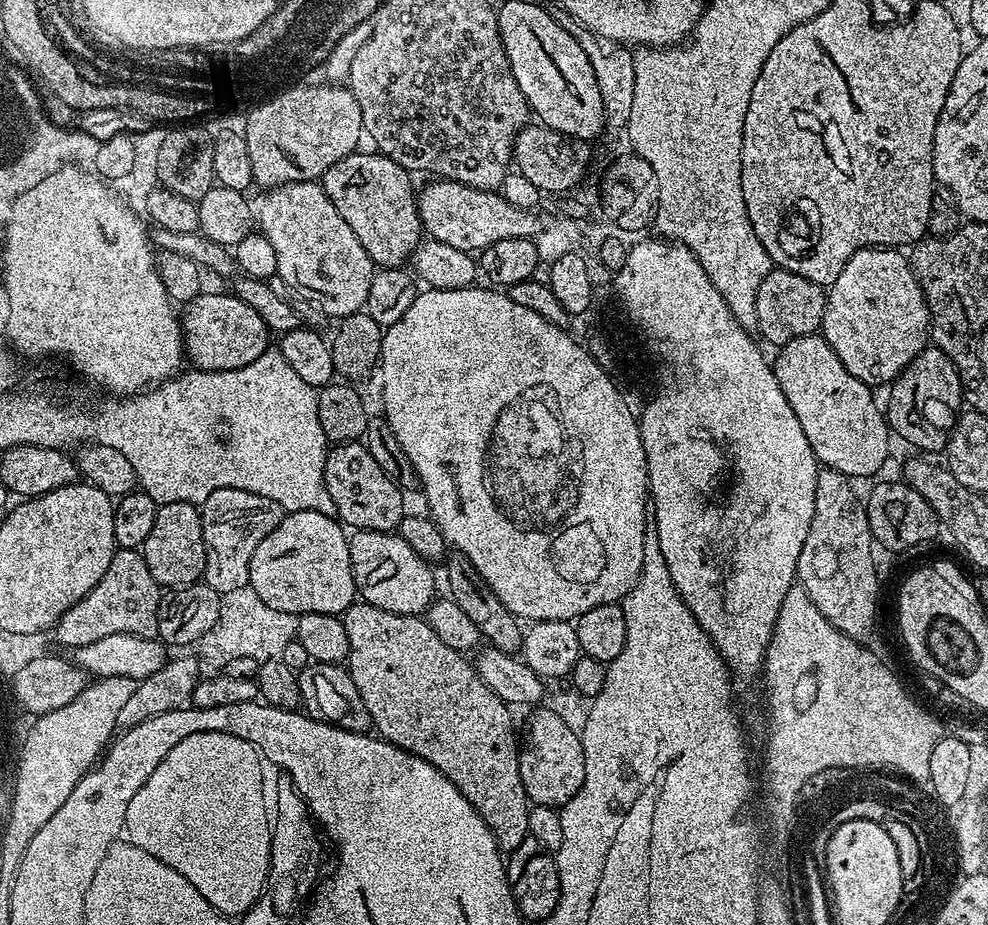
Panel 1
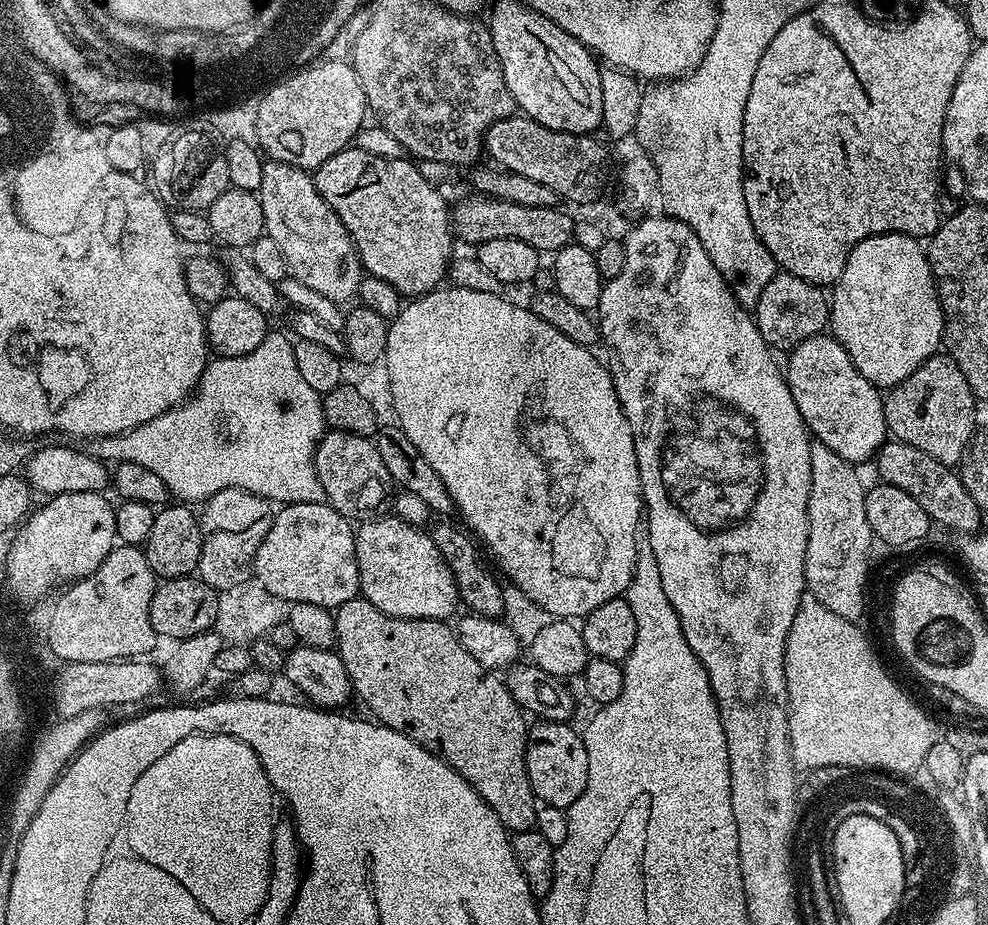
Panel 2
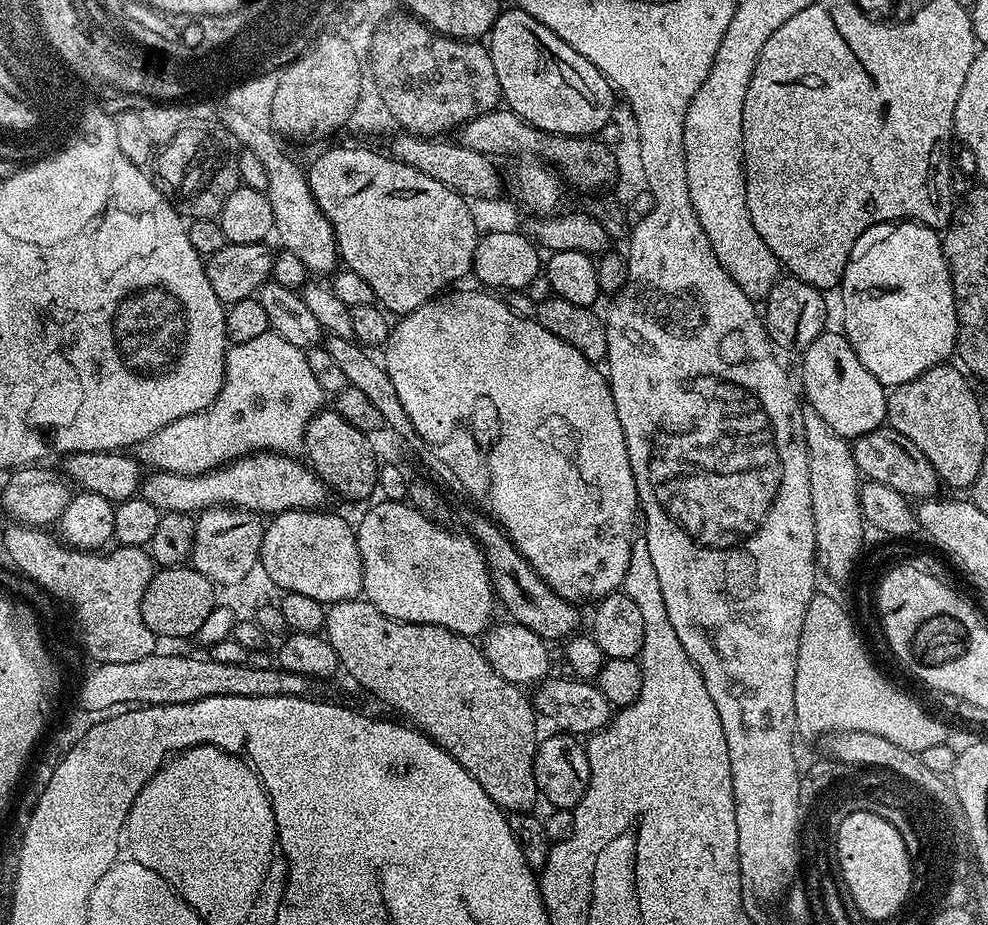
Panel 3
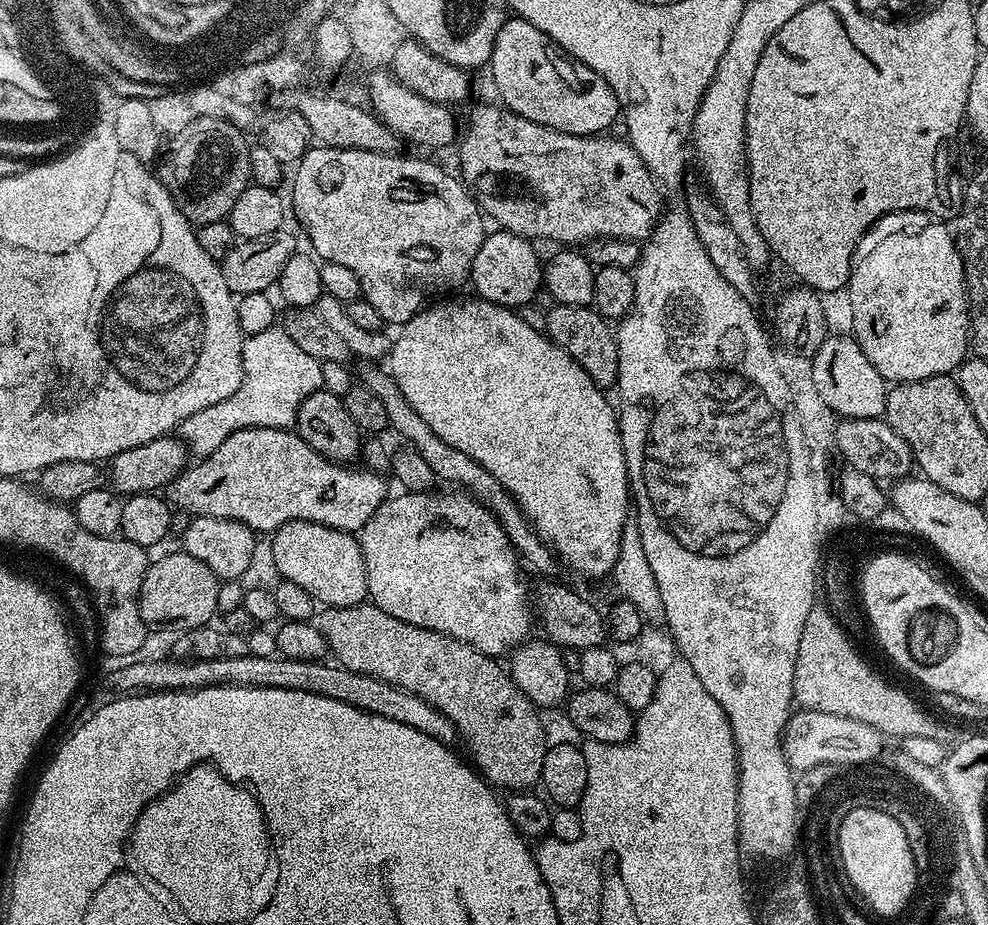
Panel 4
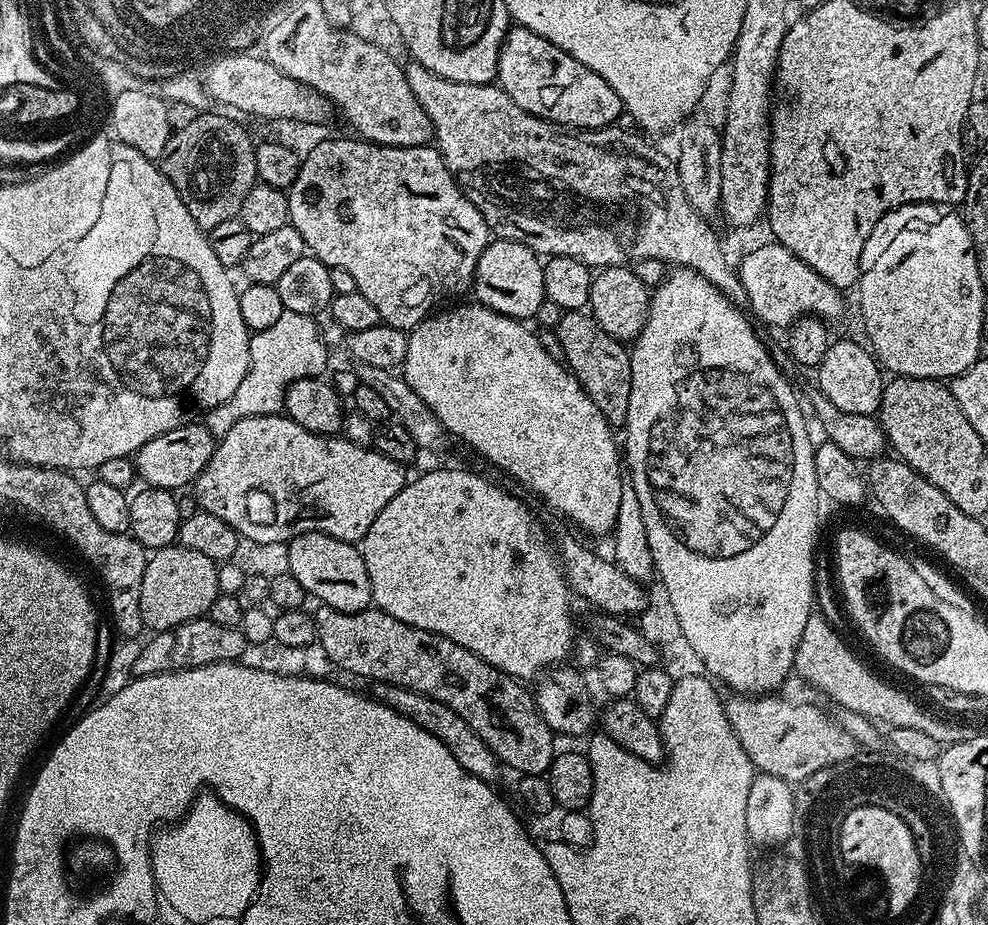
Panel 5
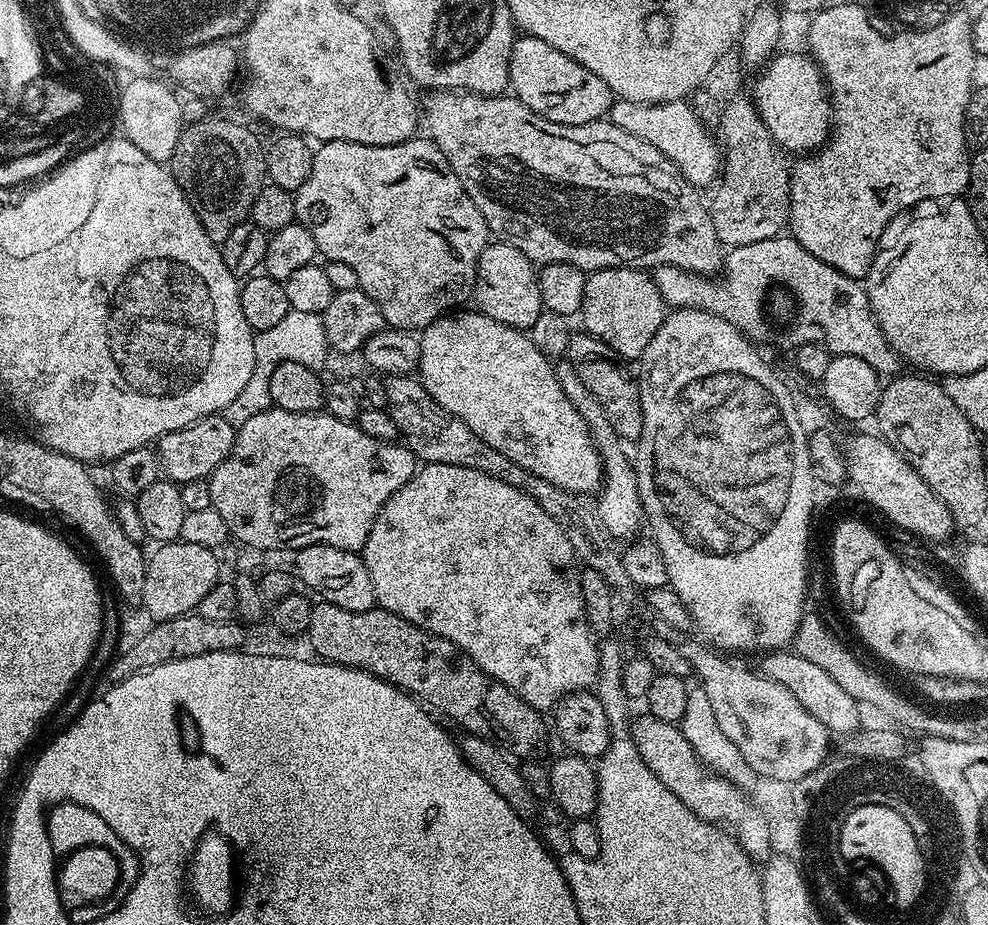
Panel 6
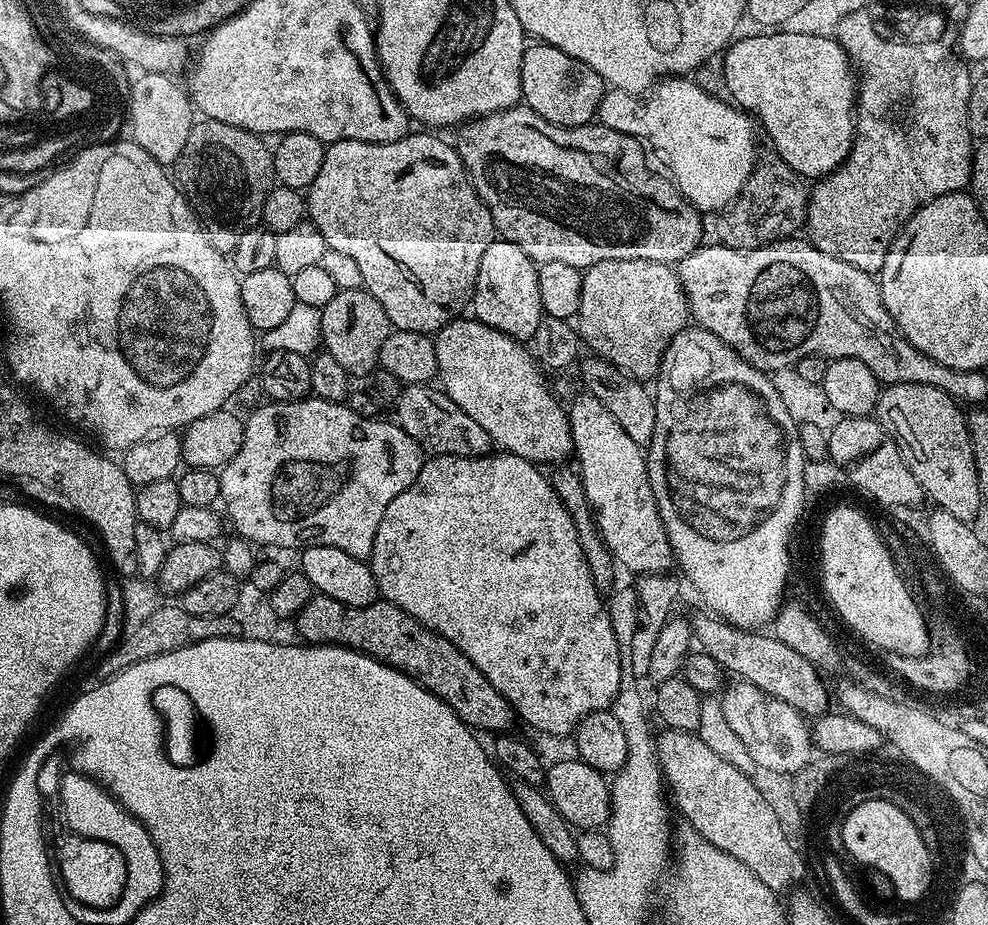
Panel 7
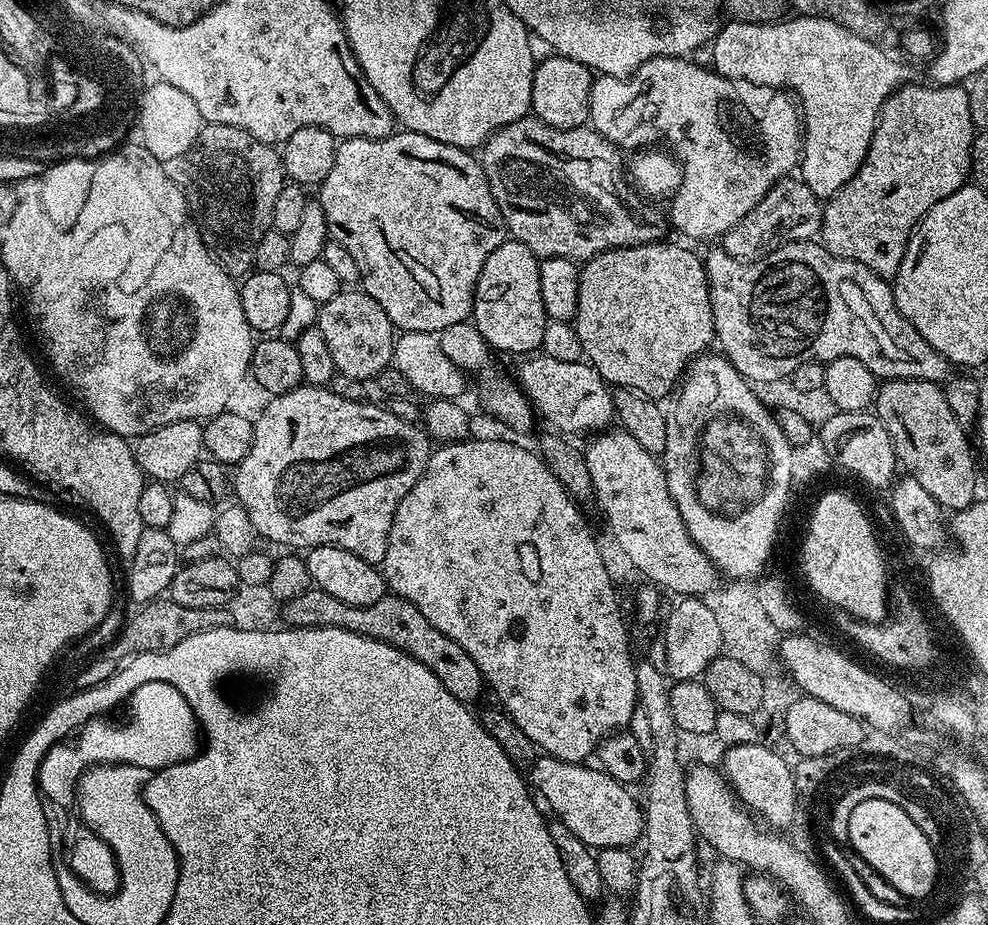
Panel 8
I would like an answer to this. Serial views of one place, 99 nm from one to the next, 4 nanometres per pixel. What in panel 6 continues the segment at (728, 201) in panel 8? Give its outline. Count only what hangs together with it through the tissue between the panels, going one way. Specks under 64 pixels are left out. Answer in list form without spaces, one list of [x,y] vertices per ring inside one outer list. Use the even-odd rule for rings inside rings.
[[[616,98],[607,119],[626,130],[626,134],[634,134],[634,138],[642,138],[642,142],[657,148],[697,189],[711,185],[722,171],[721,145],[713,133],[713,137],[708,133],[709,125],[700,120],[691,103],[671,100],[665,104],[643,104]]]

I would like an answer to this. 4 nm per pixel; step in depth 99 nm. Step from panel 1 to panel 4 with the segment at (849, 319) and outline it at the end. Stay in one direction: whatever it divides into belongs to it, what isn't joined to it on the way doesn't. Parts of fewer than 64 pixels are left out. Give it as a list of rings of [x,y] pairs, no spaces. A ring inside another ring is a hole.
[[[891,212],[888,216],[880,219],[860,239],[856,248],[856,257],[852,260],[852,273],[848,279],[846,289],[848,295],[848,308],[852,311],[851,335],[862,346],[862,354],[870,358],[870,366],[882,374],[886,382],[893,385],[905,384],[906,382],[918,382],[922,378],[934,378],[955,373],[956,369],[964,363],[970,352],[970,317],[968,314],[968,287],[964,281],[964,263],[960,257],[960,251],[956,249],[956,237],[950,231],[947,223],[933,218],[926,212]]]

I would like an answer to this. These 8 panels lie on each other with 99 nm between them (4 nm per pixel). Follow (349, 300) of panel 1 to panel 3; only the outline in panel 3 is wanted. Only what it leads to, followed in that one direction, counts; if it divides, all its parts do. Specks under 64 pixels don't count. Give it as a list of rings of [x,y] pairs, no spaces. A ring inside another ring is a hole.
[[[275,71],[260,72],[255,78],[244,78],[240,84],[240,116],[236,113],[236,96],[228,92],[216,104],[215,119],[236,136],[241,149],[252,152],[262,162],[268,179],[267,197],[274,210],[275,235],[285,249],[298,258],[302,258],[309,273],[325,272],[331,274],[338,268],[336,250],[336,232],[330,226],[326,214],[318,206],[314,194],[308,185],[308,178],[303,167],[299,168],[286,153],[280,149],[281,137],[272,126],[272,107],[274,90],[278,90],[278,75]]]

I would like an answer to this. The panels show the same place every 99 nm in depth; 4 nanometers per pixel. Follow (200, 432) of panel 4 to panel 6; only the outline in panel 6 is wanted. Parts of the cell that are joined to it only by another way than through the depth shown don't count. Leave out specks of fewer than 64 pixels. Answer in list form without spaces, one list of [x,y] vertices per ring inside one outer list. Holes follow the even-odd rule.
[[[289,310],[282,322],[270,326],[270,330],[262,330],[254,335],[254,374],[250,374],[250,382],[242,389],[242,394],[230,402],[222,415],[226,422],[239,426],[250,422],[254,414],[262,414],[273,407],[270,398],[270,374],[274,374],[276,367],[284,360],[297,360],[302,366],[310,366],[317,370],[323,369],[323,364],[330,357],[330,345],[326,338],[326,326],[321,314],[302,314],[302,310]]]

